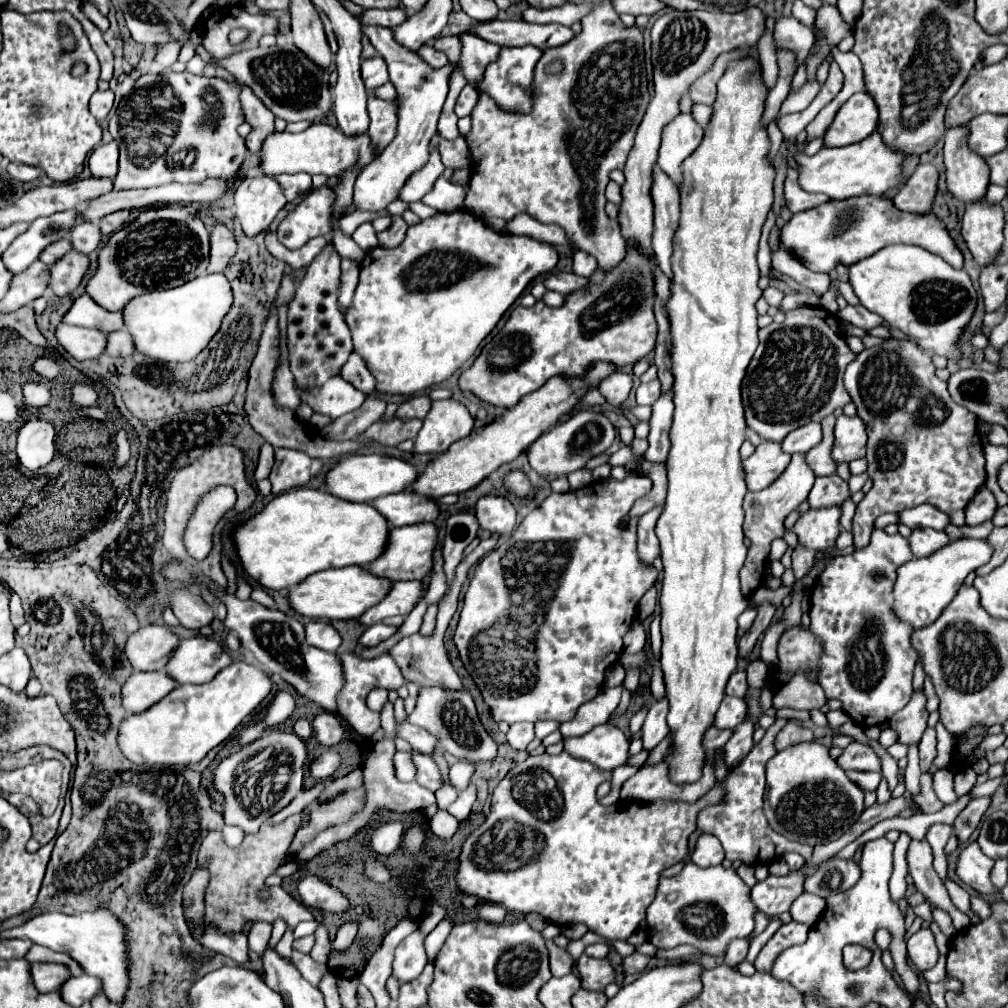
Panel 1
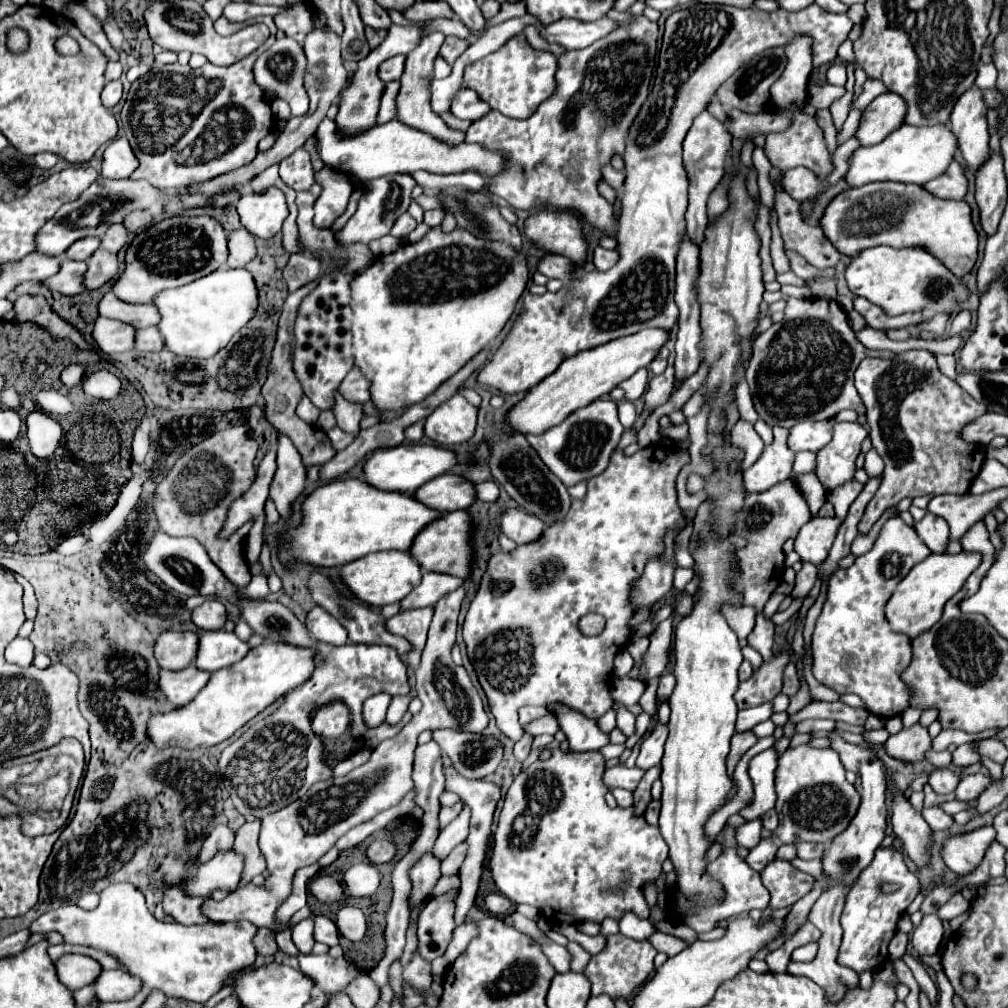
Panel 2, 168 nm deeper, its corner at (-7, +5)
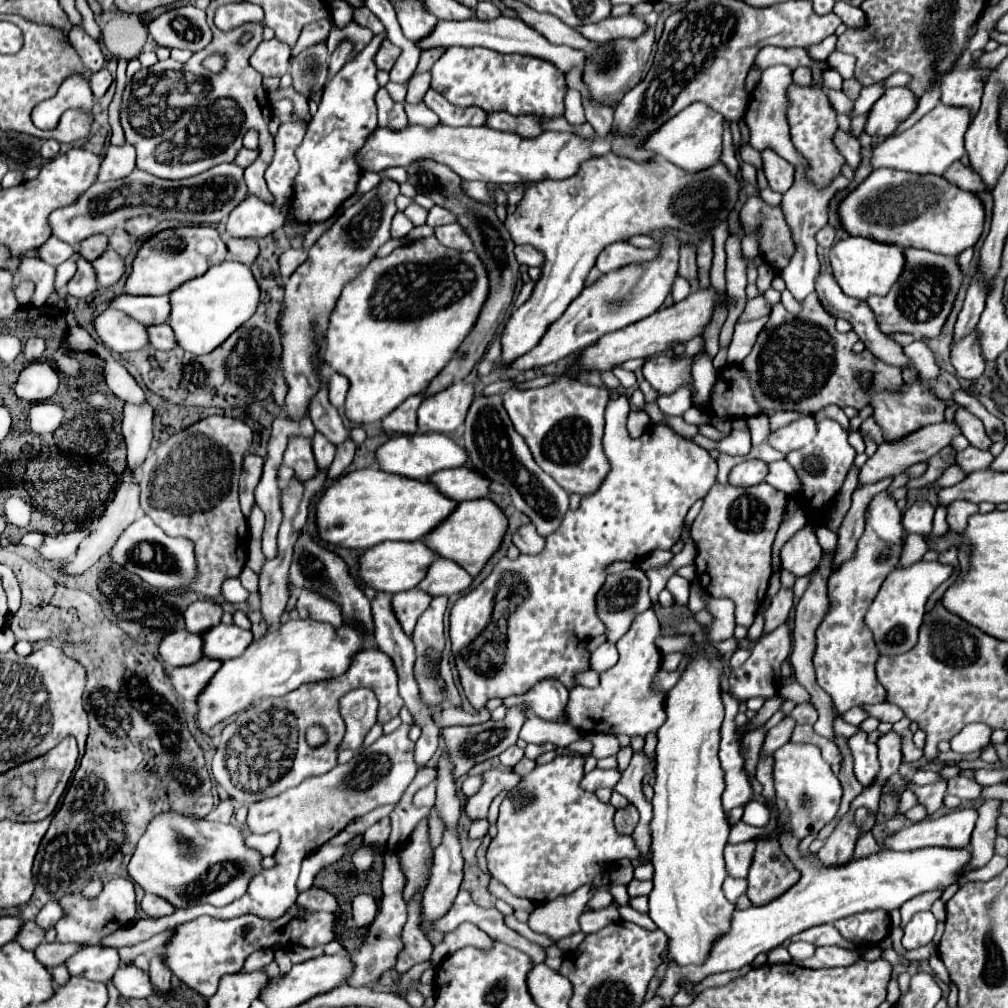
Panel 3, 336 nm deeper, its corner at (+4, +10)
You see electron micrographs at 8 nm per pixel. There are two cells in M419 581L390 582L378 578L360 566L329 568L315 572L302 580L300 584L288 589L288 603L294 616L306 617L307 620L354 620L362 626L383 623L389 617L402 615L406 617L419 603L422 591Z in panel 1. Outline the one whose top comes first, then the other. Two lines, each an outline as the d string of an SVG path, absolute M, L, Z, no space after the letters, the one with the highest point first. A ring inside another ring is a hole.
M360 566L345 568L329 568L323 572L315 572L302 580L300 584L288 589L288 603L294 616L306 617L307 620L354 620L373 604L380 602L388 593L393 582L378 578Z
M416 580L393 582L380 602L356 617L357 623L370 627L396 615L406 617L419 603L422 589L421 583Z

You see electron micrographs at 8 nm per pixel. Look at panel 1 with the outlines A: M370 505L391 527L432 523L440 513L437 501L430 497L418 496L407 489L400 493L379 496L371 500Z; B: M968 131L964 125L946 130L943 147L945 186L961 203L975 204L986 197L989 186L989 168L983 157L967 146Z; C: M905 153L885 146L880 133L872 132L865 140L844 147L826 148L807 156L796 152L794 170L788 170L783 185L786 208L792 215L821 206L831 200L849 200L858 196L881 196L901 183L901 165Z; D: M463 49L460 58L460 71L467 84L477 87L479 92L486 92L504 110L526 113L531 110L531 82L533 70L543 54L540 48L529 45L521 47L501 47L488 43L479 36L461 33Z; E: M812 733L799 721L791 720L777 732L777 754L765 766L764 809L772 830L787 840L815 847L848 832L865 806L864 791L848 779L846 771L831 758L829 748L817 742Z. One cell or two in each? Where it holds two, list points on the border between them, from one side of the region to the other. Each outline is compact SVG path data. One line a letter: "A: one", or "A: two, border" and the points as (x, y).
A: one
B: one
C: two, border (794, 170), (796, 182), (803, 189), (808, 192), (823, 193), (829, 198)
D: two, border (501, 47), (499, 56), (483, 71), (482, 79), (477, 86)
E: two, border (814, 739), (799, 741), (777, 752)

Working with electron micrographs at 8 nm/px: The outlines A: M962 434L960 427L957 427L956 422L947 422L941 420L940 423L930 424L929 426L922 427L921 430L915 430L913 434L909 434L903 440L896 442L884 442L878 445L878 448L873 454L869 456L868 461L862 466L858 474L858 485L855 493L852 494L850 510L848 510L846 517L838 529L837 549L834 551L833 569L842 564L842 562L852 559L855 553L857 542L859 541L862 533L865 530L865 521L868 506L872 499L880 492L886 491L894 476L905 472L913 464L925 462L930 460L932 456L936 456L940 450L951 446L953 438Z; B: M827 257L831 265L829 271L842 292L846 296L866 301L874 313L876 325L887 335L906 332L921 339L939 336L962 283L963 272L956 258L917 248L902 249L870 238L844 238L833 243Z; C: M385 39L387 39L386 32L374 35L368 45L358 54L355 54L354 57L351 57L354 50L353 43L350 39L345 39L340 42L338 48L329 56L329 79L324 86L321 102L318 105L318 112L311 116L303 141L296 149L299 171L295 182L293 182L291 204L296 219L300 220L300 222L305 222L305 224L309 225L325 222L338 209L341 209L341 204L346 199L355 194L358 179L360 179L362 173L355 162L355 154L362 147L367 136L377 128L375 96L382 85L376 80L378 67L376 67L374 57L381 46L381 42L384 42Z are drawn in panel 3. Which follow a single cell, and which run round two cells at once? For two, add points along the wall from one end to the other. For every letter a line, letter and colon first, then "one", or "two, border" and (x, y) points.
A: two, border (893, 476), (884, 477), (873, 483), (867, 483), (857, 489)
B: two, border (904, 249), (905, 262), (903, 270), (891, 288), (883, 295), (872, 295), (865, 300)
C: two, border (351, 58), (339, 69), (329, 78)

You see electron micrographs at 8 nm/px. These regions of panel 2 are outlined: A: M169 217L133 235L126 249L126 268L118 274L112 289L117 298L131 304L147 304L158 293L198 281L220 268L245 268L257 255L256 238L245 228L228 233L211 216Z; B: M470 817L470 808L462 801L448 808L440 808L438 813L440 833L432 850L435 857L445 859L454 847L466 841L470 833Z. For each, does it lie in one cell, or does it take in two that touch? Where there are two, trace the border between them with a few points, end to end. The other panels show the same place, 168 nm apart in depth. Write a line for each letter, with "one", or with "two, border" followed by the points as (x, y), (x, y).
A: two, border (229, 233), (227, 236), (228, 255), (225, 263), (226, 266)
B: two, border (464, 805), (458, 814), (440, 830)

